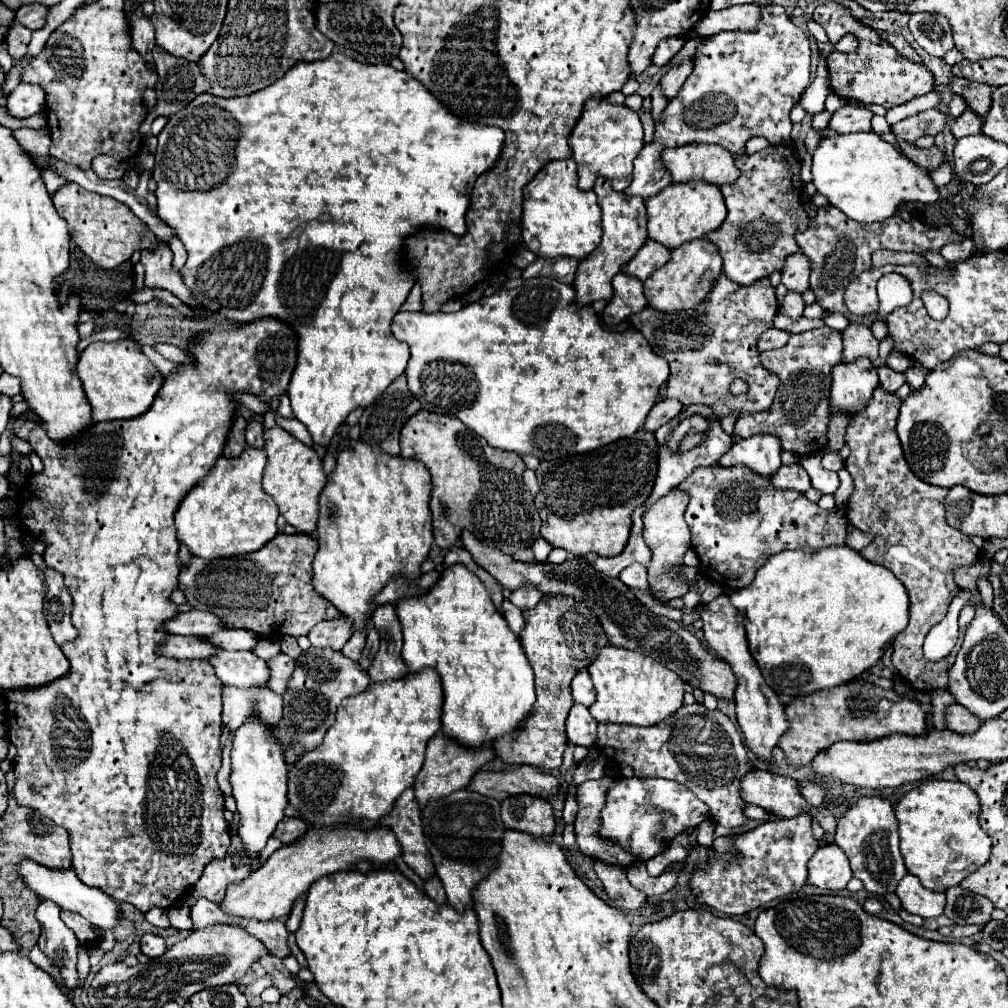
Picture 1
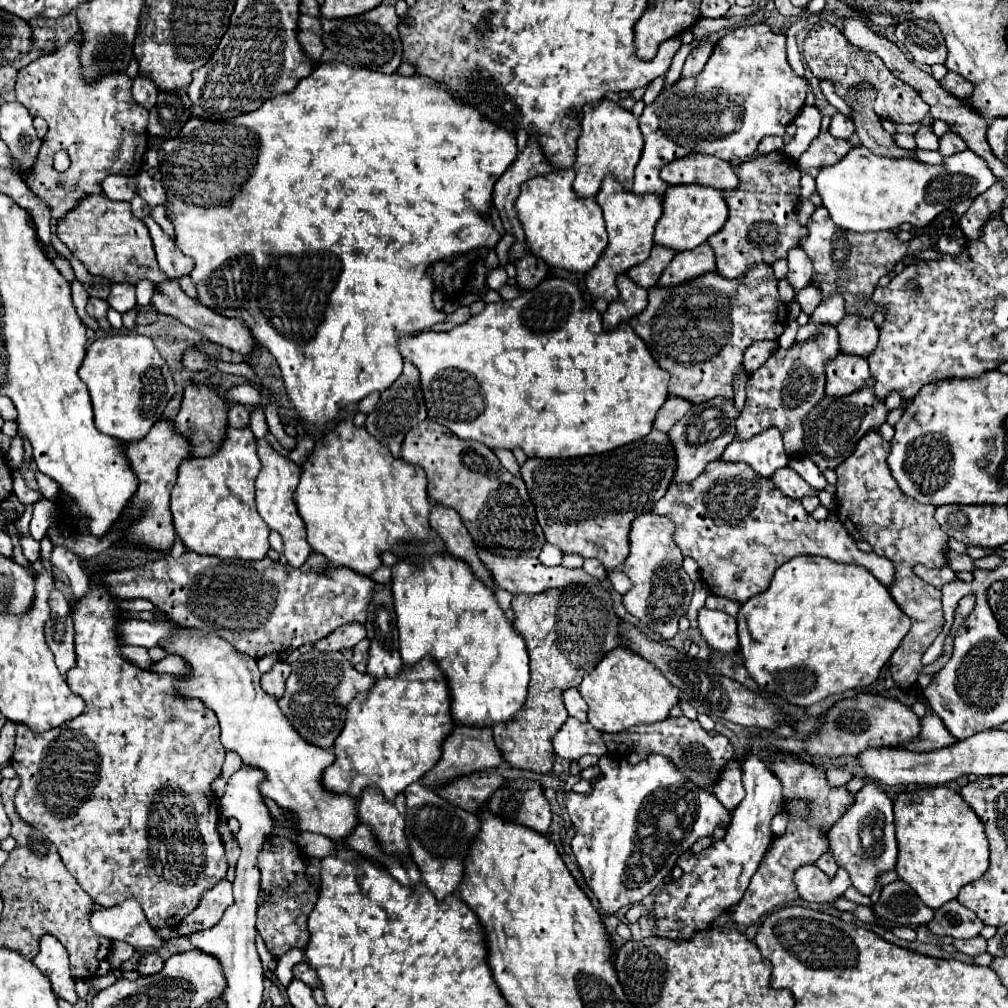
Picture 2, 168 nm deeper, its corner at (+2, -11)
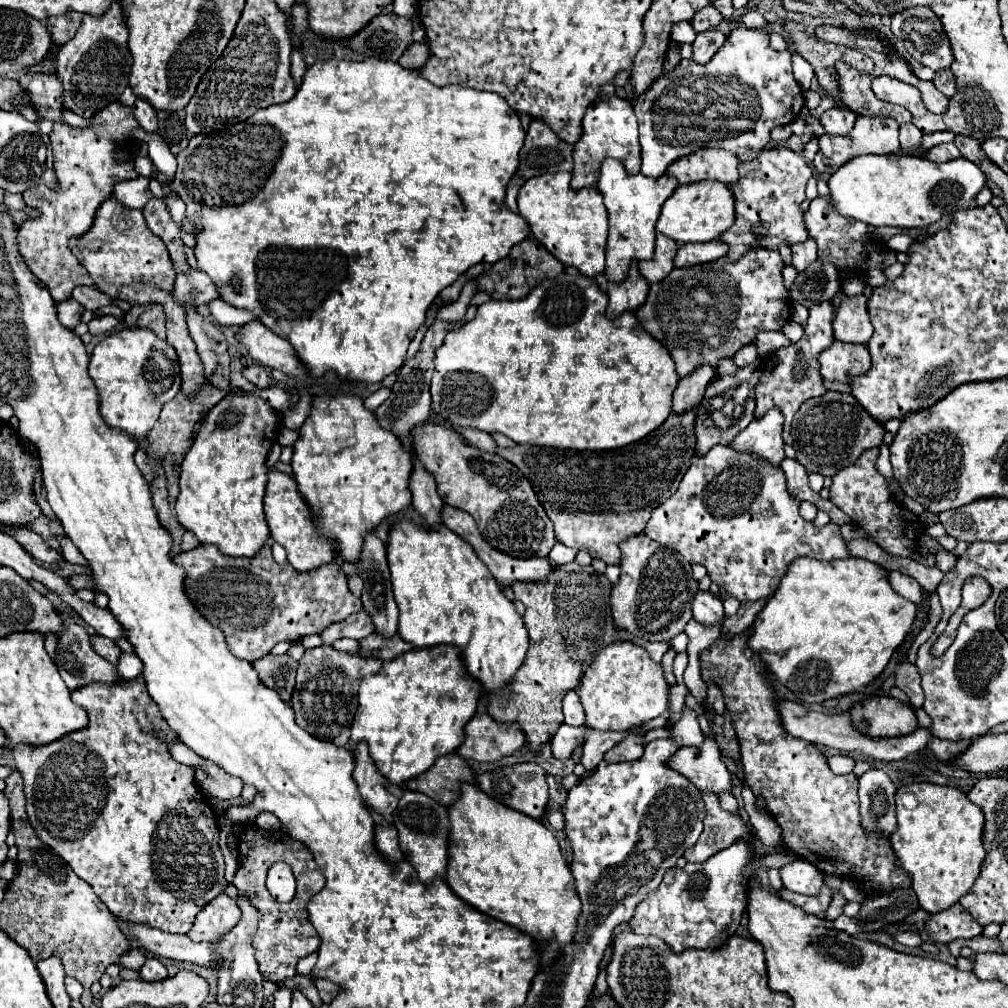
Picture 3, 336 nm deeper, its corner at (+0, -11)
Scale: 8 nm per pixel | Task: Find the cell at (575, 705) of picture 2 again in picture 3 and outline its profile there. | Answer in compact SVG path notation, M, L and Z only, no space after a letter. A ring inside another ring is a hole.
M575 690L567 692L563 698L563 714L567 726L585 726L585 712Z

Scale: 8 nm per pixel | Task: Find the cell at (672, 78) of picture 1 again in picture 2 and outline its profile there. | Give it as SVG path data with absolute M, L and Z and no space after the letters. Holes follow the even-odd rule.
M701 42L701 44L687 56L685 66L683 66L683 72L681 72L681 78L697 76L697 74L703 70L705 62L709 60L711 52L713 52L713 44L711 44L711 42Z

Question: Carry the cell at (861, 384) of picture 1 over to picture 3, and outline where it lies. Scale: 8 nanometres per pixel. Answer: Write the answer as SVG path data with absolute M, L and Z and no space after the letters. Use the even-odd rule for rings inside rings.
M835 340L829 348L825 348L819 354L819 366L821 366L821 376L825 380L839 380L847 384L849 378L869 370L871 358L867 346L845 344Z

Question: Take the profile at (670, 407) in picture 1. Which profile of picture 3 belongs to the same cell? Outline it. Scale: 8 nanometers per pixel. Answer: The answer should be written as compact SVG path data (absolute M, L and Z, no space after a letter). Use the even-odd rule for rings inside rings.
M701 364L689 376L681 378L677 384L677 390L673 394L673 412L685 412L685 410L697 406L703 400L705 388L713 376L715 376L713 366Z

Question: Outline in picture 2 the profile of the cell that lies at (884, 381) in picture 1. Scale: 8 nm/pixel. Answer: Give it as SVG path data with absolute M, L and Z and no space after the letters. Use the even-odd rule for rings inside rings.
M871 386L861 388L859 392L853 392L845 398L829 398L825 396L823 402L819 402L807 416L805 432L807 432L807 456L821 468L837 468L853 450L855 444L861 440L865 432L871 428L879 428L889 416L889 408L885 406L885 400L879 400Z

